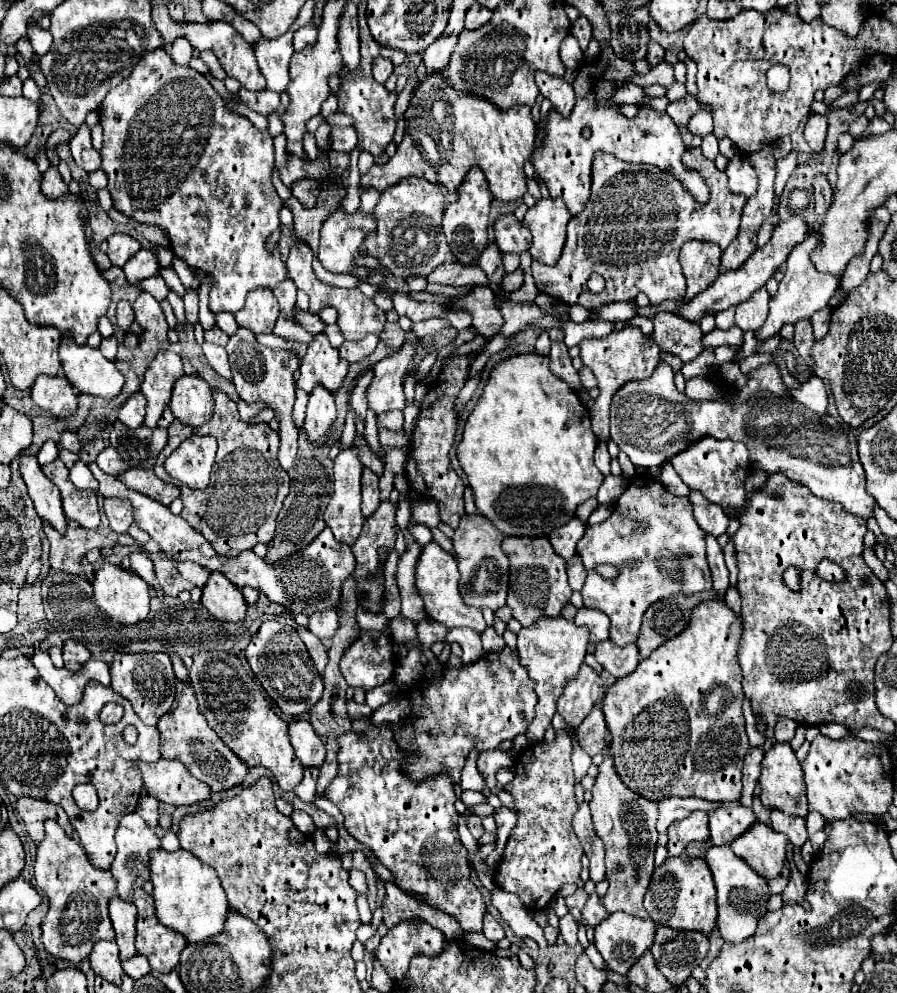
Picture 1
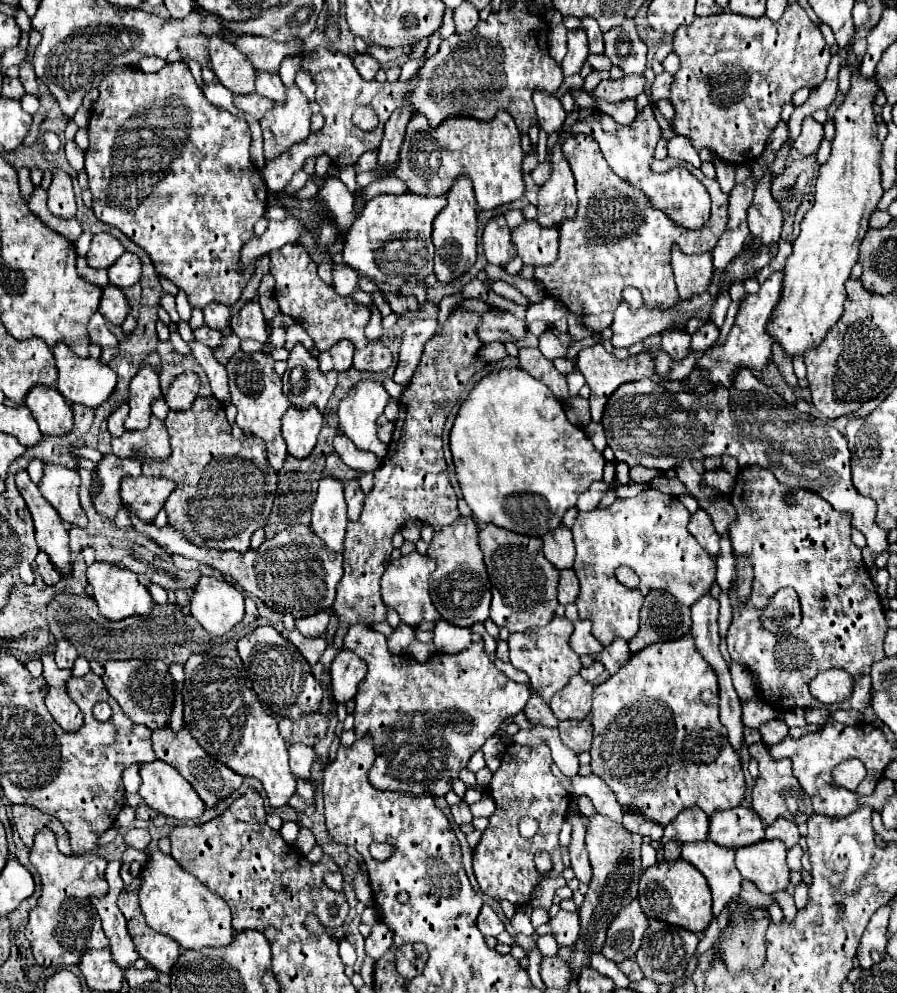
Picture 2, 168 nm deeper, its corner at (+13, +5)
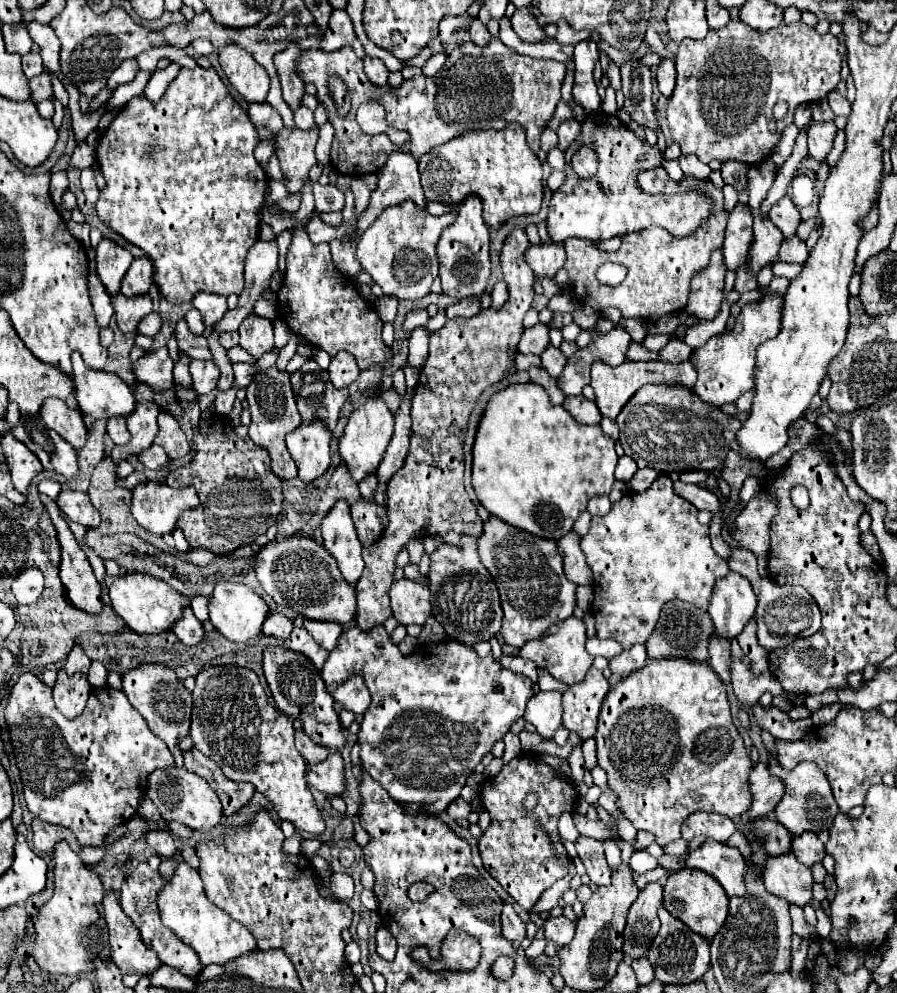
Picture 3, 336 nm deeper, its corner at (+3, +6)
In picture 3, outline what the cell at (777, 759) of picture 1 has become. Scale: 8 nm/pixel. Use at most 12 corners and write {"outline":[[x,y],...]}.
{"outline":[[768,758],[786,782],[774,810],[794,836],[830,830],[840,810],[814,762],[794,770]]}

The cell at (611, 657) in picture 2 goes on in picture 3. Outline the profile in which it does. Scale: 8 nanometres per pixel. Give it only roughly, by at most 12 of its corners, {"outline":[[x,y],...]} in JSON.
{"outline":[[634,646],[610,660],[610,670],[628,676],[646,664],[646,648]]}

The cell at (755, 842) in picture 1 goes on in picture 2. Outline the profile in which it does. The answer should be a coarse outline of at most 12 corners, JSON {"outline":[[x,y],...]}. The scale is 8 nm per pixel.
{"outline":[[780,839],[734,849],[736,867],[762,893],[786,889]]}

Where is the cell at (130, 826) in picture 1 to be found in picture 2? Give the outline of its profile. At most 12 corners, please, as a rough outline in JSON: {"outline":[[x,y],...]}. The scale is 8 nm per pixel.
{"outline":[[128,829],[124,843],[134,849],[146,849],[148,829]]}

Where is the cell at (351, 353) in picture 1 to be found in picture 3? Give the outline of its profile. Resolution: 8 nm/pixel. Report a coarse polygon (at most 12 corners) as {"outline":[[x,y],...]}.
{"outline":[[350,354],[332,358],[328,374],[334,388],[348,388],[358,378]]}

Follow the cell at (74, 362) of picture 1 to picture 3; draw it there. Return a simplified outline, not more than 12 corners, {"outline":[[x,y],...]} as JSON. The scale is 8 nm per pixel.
{"outline":[[72,354],[76,400],[92,420],[130,416],[132,390]]}

